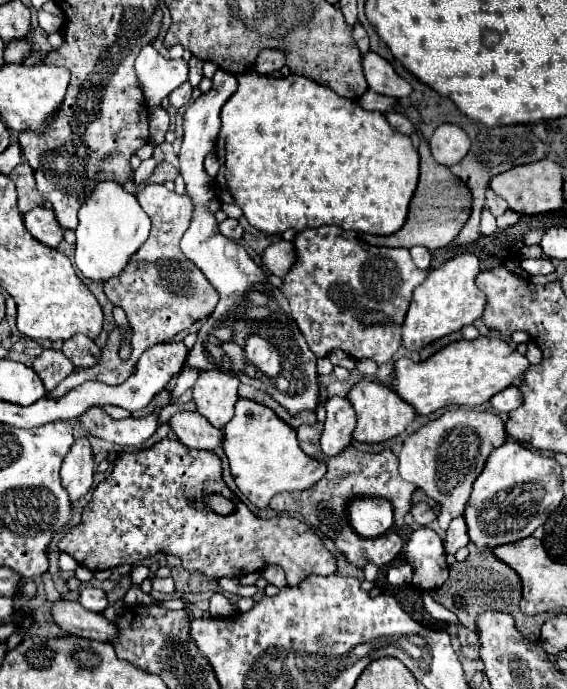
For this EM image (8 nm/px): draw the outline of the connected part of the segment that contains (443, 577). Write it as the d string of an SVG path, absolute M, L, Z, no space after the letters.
M421 527L411 533L405 547L405 557L413 567L413 585L431 591L441 587L449 577L449 567L445 559L445 547L441 537L429 529Z

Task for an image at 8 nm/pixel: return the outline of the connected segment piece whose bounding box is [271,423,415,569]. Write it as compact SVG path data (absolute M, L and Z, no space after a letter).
M317 423L313 427L301 425L297 429L297 437L299 437L299 445L301 449L313 457L313 459L321 459L327 465L327 473L325 477L315 483L313 487L305 489L305 491L295 491L295 493L279 493L271 499L271 509L275 509L277 513L285 511L285 513L299 513L309 525L317 527L323 535L327 535L335 547L347 557L347 561L355 567L365 567L365 563L375 563L377 567L387 565L389 561L393 561L401 547L403 547L403 539L389 531L381 537L373 537L373 539L365 539L361 535L357 535L353 531L353 527L349 527L349 511L347 511L347 503L351 503L357 497L383 497L393 505L395 511L395 527L399 529L403 525L403 517L405 513L409 513L411 509L411 495L415 491L415 487L407 481L401 479L399 471L397 471L397 455L393 455L393 451L383 451L377 455L369 455L369 453L361 453L353 447L347 447L343 453L335 455L335 457L327 457L323 455L321 447L319 447L319 437L321 437L323 425Z

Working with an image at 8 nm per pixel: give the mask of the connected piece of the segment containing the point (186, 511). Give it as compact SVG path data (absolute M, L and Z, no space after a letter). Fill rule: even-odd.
M163 439L163 441L159 441L157 445L153 445L153 447L149 447L149 449L141 449L141 451L137 451L137 453L121 453L121 455L117 457L115 465L113 465L113 471L93 489L93 499L83 507L83 515L81 515L81 517L83 517L81 525L75 525L73 529L69 529L69 531L65 533L65 537L59 541L59 551L69 553L79 565L85 565L85 567L91 569L91 571L113 569L113 567L117 567L117 565L137 565L139 561L147 559L149 555L155 555L157 551L165 551L165 553L169 553L169 555L177 555L177 557L183 561L183 569L187 569L187 571L199 571L199 573L203 573L203 575L207 575L207 577L213 577L213 579L219 579L219 577L243 577L243 575L247 575L247 573L261 571L261 569L263 569L265 565L269 565L269 563L275 563L275 565L281 565L281 567L283 567L289 585L299 585L307 575L313 575L313 573L315 573L315 575L333 575L335 569L337 569L333 555L327 551L327 547L323 545L323 541L311 531L311 527L309 527L307 523L303 523L301 519L295 519L295 517L291 517L291 515L279 515L279 517L273 517L273 519L261 519L261 517L253 515L253 513L247 509L247 505L241 503L241 501L229 491L229 487L225 485L225 481L223 481L223 477L221 477L221 459L219 459L213 451L187 449L187 447L181 445L179 441L171 441L171 439ZM211 493L219 493L219 495L231 499L233 505L235 505L235 509L233 509L229 515L217 515L217 513L213 513L213 511L203 503L203 497L205 497L205 495L211 495Z

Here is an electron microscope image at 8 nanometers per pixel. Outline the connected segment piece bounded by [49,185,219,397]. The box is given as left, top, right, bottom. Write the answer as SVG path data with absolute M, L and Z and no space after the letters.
M147 185L137 193L137 199L143 211L151 217L151 223L153 223L151 235L133 253L133 259L129 259L129 263L125 265L125 271L117 275L117 279L109 279L109 283L105 283L105 295L109 297L109 301L113 305L119 305L129 317L129 325L133 329L131 357L127 361L119 357L123 329L117 327L109 333L109 341L103 349L103 357L99 359L99 363L87 369L77 367L67 379L63 379L49 393L51 397L61 397L85 381L121 385L125 379L133 375L135 365L147 347L173 339L179 331L189 329L195 321L207 319L217 307L219 295L215 287L205 279L205 275L193 261L185 259L179 247L179 241L191 223L191 215L193 215L191 199L187 195L181 197L175 191L169 191L165 185Z

